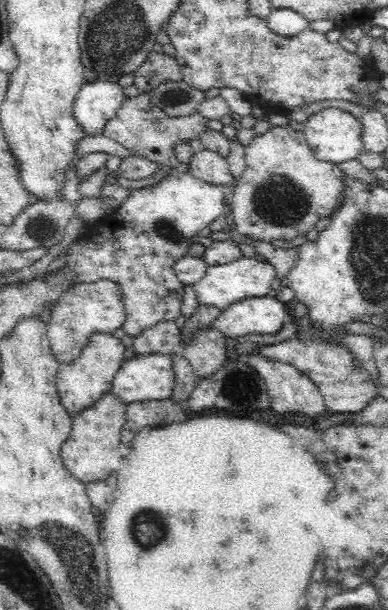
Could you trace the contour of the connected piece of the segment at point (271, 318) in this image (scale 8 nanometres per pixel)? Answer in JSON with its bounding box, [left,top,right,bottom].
[214,294,289,339]

